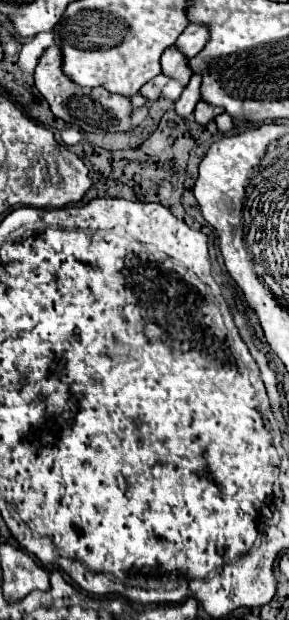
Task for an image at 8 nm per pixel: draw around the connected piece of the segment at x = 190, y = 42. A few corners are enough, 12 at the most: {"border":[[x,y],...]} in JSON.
{"border":[[188,25],[174,47],[190,59],[206,45],[208,29]]}

